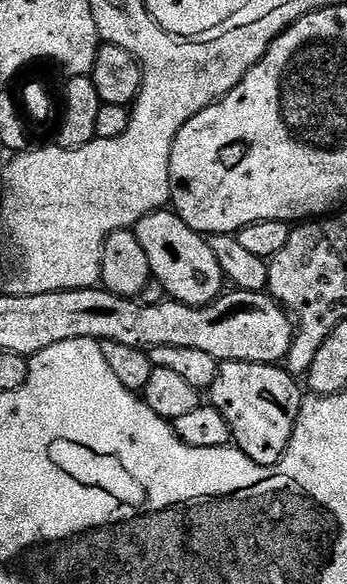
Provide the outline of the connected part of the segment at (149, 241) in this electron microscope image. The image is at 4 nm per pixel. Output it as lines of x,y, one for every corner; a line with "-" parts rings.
169,208
159,209
157,213
148,213
134,226
133,233
148,255
150,276
163,284
167,298
185,305
210,305
224,292
224,278
216,255
212,255
209,240
203,234
192,231
188,223
178,218

